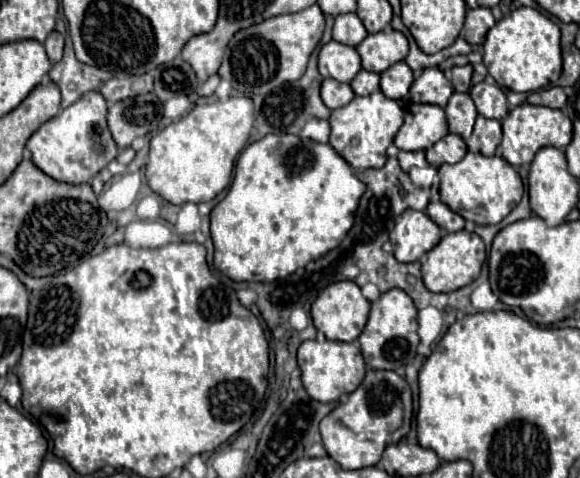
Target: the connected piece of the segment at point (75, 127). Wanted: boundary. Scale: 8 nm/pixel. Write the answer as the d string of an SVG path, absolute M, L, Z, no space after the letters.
M86 93L70 107L62 109L54 119L46 121L26 143L32 163L44 171L48 177L68 185L90 183L100 169L108 167L116 159L118 147L106 125L108 105L106 99L98 93Z

